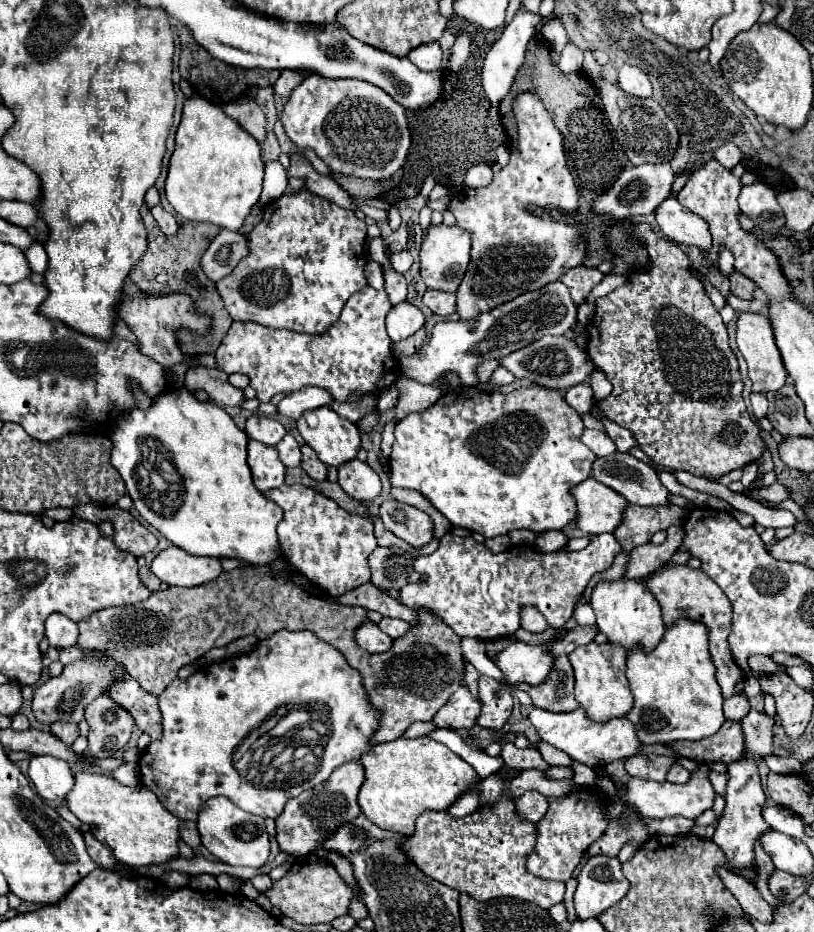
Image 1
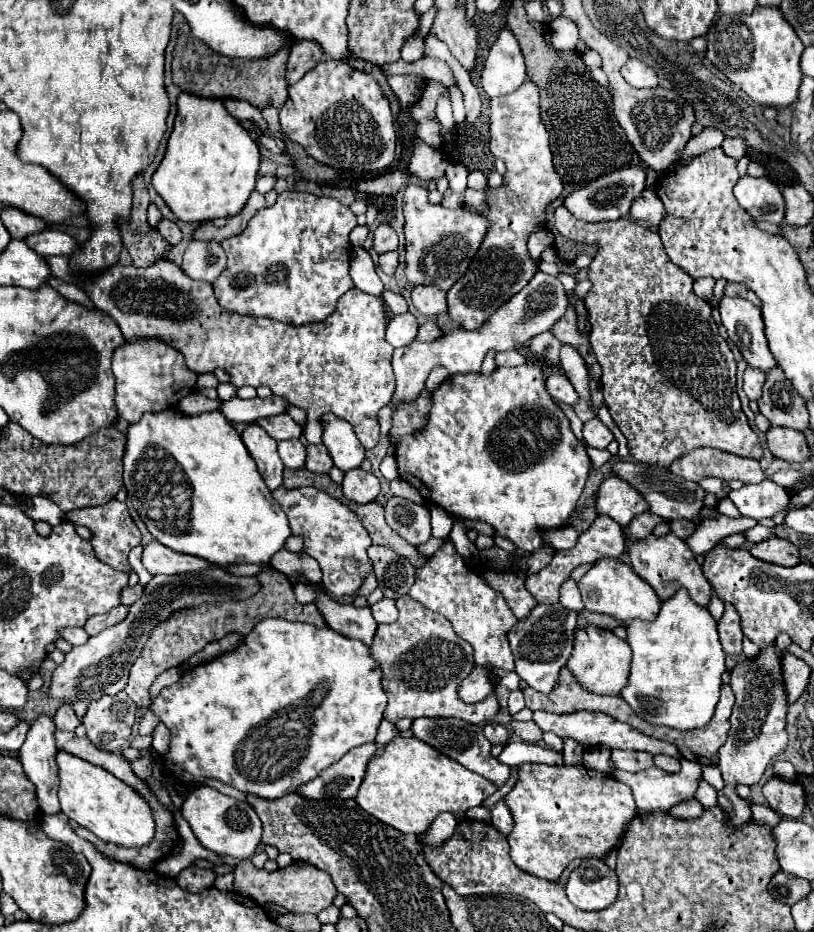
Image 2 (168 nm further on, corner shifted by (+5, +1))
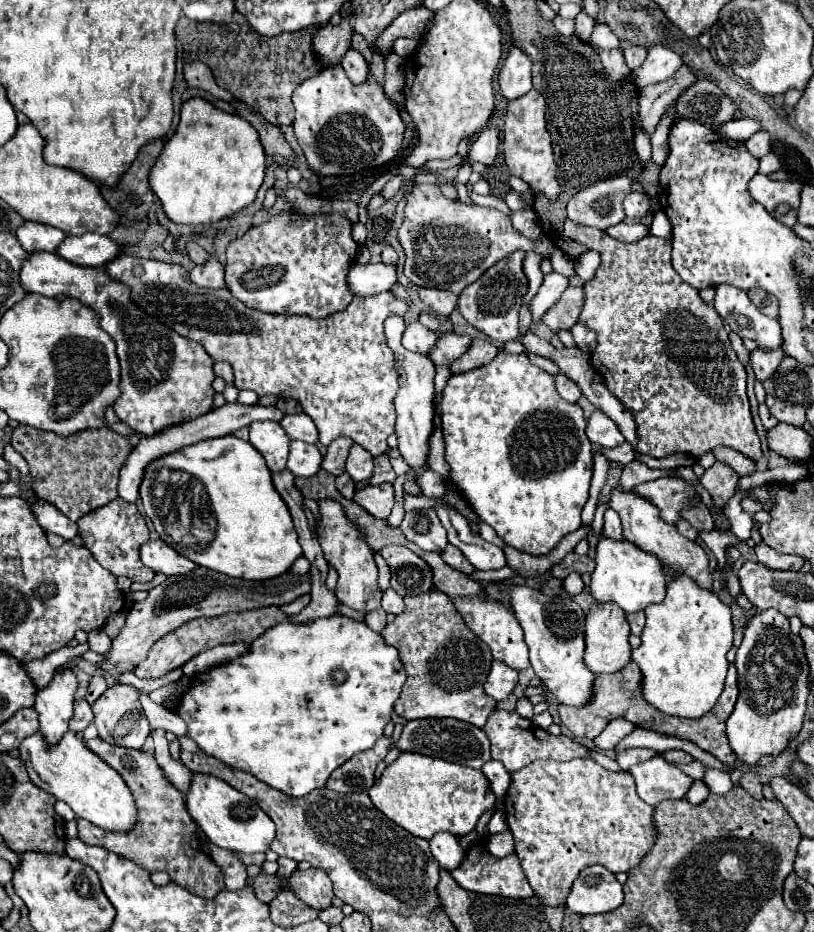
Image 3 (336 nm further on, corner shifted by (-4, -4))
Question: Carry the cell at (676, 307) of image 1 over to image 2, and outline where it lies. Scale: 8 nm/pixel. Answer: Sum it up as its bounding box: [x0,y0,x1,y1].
[555,206,763,468]

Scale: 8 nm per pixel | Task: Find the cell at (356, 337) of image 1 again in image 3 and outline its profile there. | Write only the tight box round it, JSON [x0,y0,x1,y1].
[106,255,408,457]

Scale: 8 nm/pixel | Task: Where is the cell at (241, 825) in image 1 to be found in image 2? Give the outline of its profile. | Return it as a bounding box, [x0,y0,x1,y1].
[181,786,261,860]

